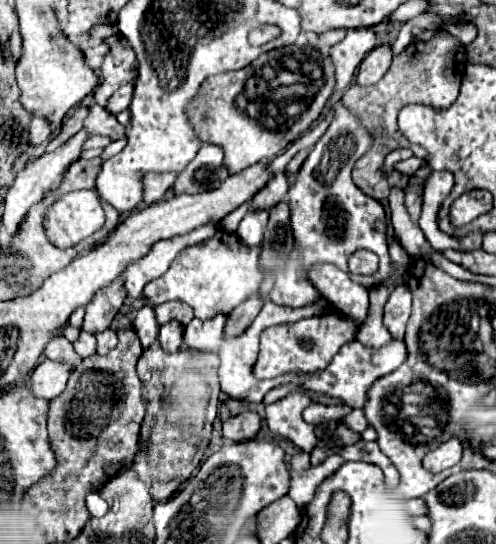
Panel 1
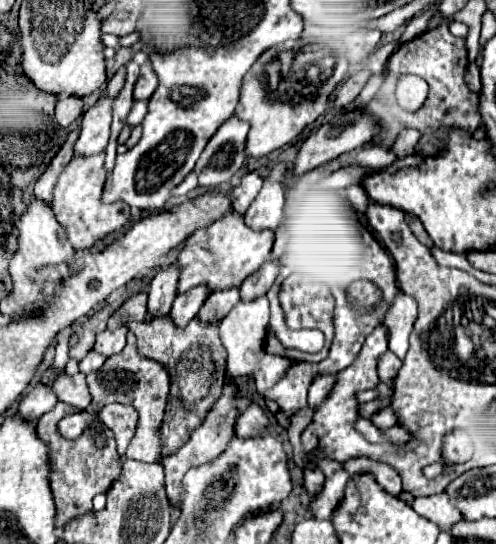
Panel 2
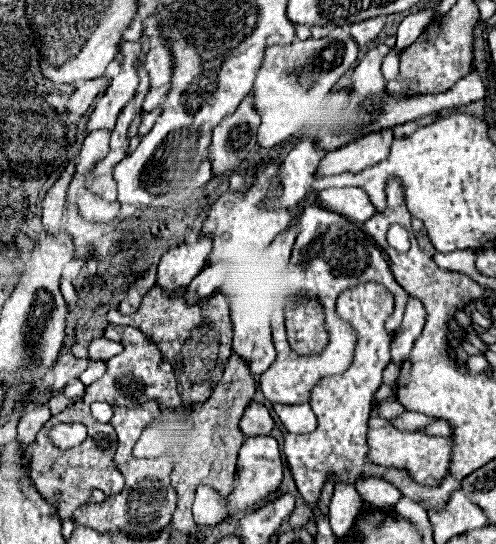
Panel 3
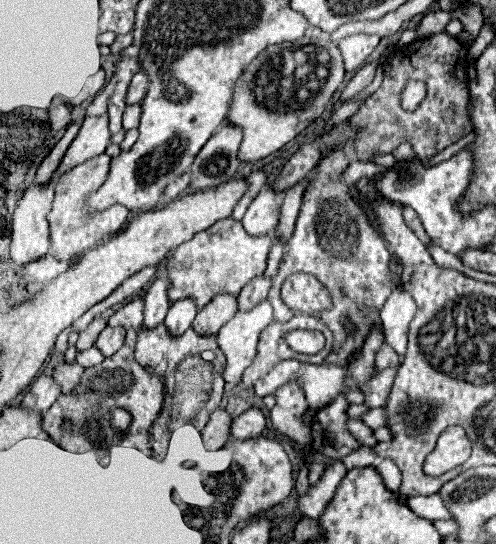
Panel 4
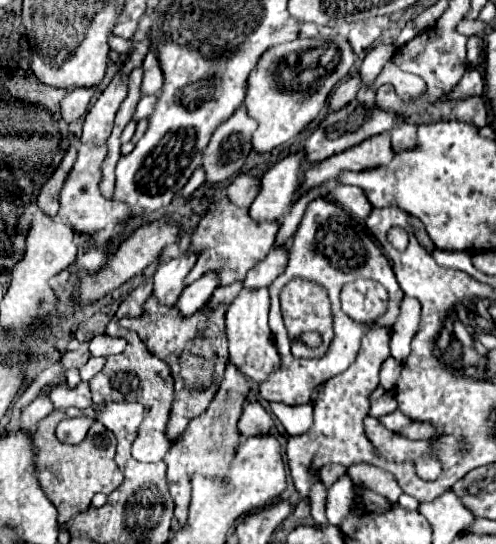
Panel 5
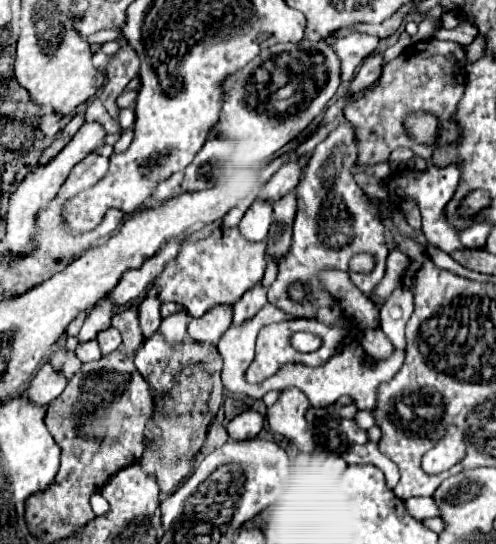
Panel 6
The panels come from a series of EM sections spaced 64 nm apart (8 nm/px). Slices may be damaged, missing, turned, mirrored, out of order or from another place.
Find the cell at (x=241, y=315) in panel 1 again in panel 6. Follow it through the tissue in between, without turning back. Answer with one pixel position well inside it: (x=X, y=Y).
(x=247, y=308)

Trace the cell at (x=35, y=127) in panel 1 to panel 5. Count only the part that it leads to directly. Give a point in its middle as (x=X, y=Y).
(x=74, y=106)

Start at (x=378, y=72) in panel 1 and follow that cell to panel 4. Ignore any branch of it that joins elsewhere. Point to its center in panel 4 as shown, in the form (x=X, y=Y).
(x=362, y=79)

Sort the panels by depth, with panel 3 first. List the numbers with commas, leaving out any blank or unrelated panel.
3, 5, 2, 4, 6, 1

